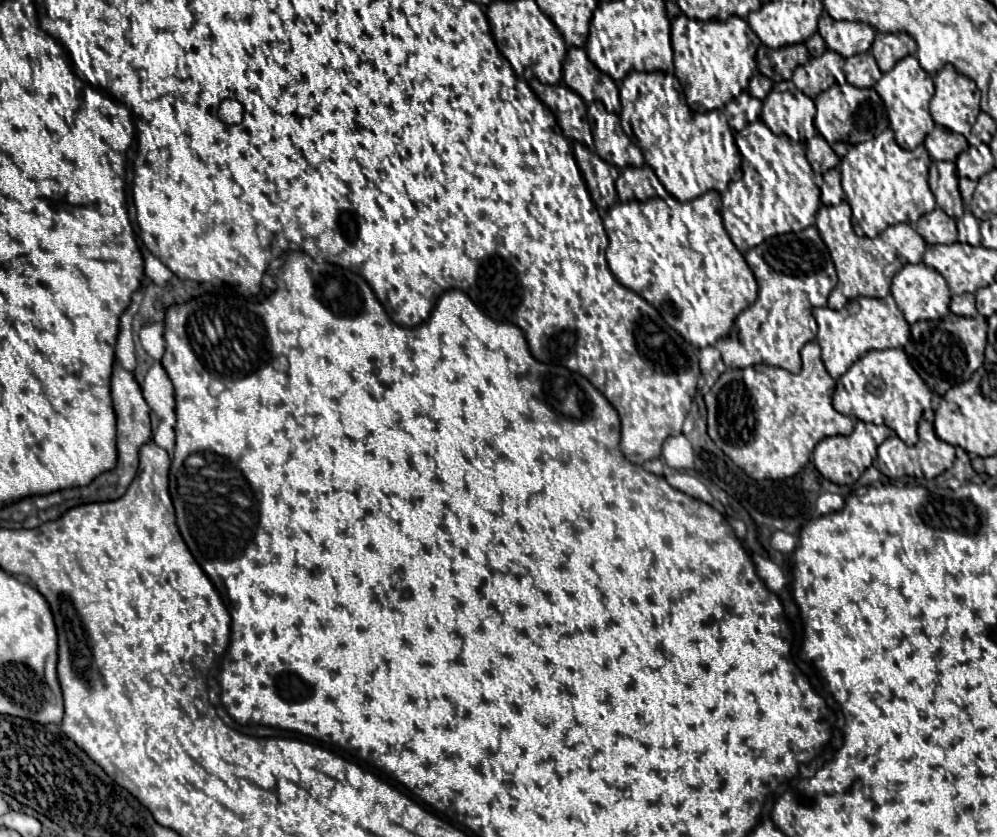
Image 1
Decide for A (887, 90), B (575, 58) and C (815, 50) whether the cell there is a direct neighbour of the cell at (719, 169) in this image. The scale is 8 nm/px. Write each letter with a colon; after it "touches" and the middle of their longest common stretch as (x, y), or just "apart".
A: apart
B: touches (619, 98)
C: apart

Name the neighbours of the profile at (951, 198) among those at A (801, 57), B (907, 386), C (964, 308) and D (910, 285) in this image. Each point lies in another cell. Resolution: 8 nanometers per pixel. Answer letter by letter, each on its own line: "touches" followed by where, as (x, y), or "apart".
A: apart
B: apart
C: apart
D: apart

